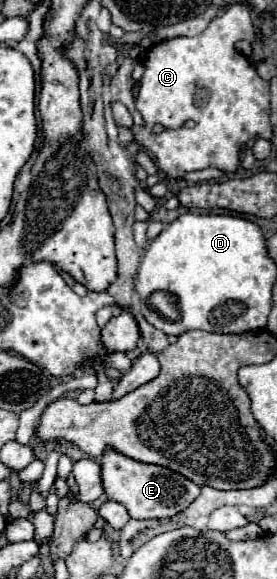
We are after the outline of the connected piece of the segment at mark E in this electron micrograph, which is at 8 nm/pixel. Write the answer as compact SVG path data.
M105 453L101 457L101 477L105 485L105 493L111 501L119 501L129 509L129 515L133 519L165 519L175 517L183 509L187 509L201 493L201 487L189 481L187 477L181 477L179 473L173 473L171 469L159 467L159 465L141 465L139 461L129 461L129 457L121 457L121 453Z

